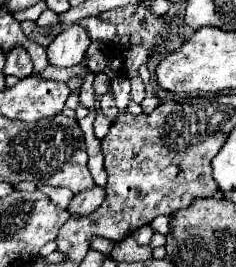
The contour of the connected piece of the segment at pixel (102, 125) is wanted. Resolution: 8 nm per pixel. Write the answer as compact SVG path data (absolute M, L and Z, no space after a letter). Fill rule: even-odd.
M98 109L98 111L96 111L96 121L94 121L94 135L96 135L98 139L103 139L104 135L108 133L110 125L112 125L112 121Z

